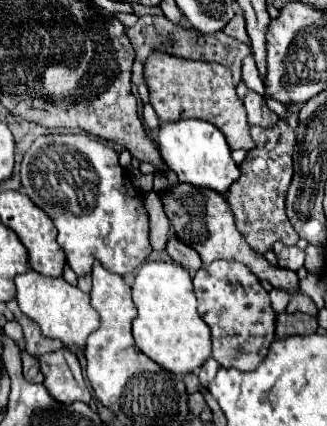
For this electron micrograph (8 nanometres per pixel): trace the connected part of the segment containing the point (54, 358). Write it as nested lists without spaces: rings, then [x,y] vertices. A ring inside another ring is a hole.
[[[63,347],[57,353],[45,353],[39,359],[45,387],[53,399],[61,403],[89,403],[92,396],[77,356]]]

